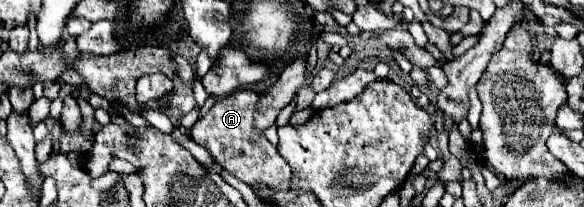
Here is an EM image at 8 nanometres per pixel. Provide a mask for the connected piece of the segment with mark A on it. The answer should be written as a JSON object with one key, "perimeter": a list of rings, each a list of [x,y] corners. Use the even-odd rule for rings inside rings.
{"perimeter":[[[237,90],[229,96],[217,98],[207,116],[191,128],[191,138],[211,154],[215,164],[223,166],[229,174],[255,190],[259,184],[267,184],[271,190],[289,190],[289,164],[279,156],[275,146],[269,146],[265,136],[257,136],[257,132],[253,132],[253,108],[257,106],[257,96],[257,92]]]}

